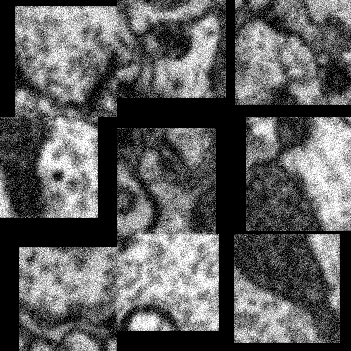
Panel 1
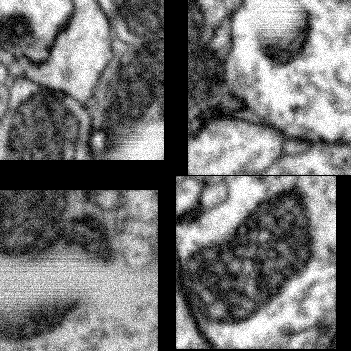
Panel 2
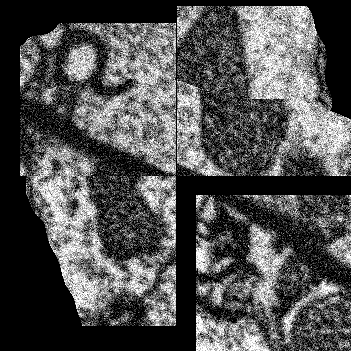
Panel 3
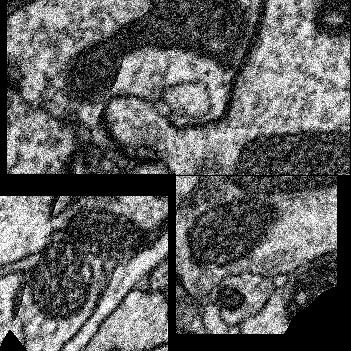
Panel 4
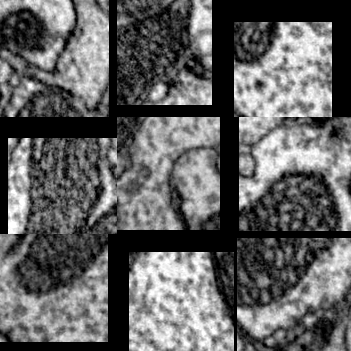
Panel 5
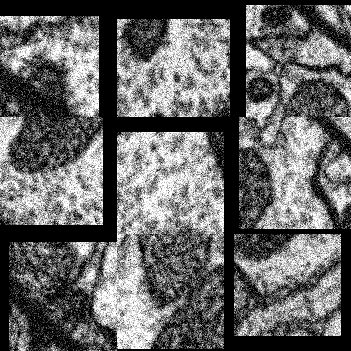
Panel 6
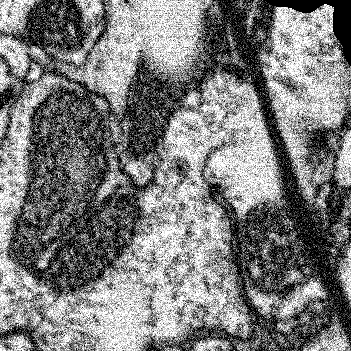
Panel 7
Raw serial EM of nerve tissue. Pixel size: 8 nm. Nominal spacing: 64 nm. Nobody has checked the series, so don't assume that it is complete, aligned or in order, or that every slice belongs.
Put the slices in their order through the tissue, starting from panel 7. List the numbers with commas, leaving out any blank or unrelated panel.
7, 5, 2, 6, 4, 3, 1

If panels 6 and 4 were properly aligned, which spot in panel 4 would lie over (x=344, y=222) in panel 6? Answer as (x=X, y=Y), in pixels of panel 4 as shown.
(x=234, y=65)

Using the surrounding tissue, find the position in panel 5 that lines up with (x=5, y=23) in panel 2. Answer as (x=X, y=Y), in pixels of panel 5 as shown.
(x=8, y=20)

